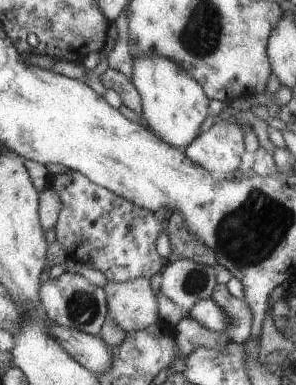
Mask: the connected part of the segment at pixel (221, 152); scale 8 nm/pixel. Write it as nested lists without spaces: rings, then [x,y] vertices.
[[[215,119],[208,131],[200,134],[184,149],[188,159],[212,175],[231,177],[240,169],[244,148],[242,127]]]

